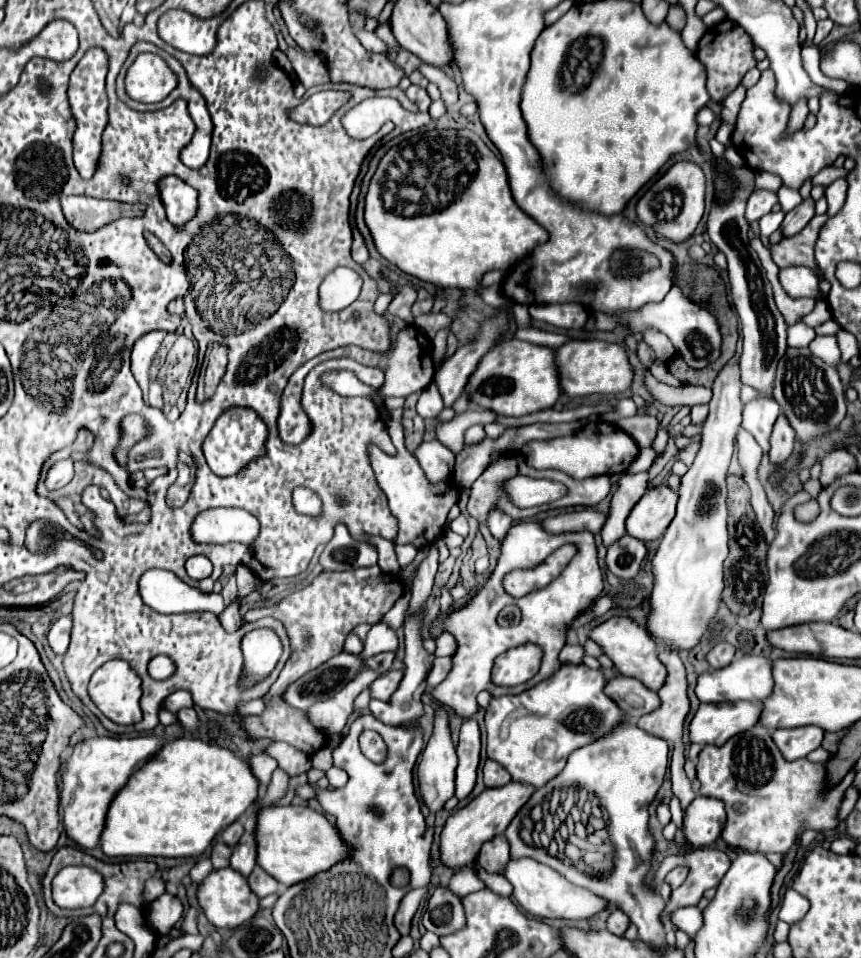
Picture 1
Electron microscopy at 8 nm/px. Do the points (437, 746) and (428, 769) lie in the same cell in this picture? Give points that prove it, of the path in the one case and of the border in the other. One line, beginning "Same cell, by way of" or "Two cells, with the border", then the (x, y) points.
Same cell, by way of (437, 758)

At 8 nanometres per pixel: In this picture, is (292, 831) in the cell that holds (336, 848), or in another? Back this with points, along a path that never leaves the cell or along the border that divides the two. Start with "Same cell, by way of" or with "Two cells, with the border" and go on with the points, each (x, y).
Same cell, by way of (314, 833)

